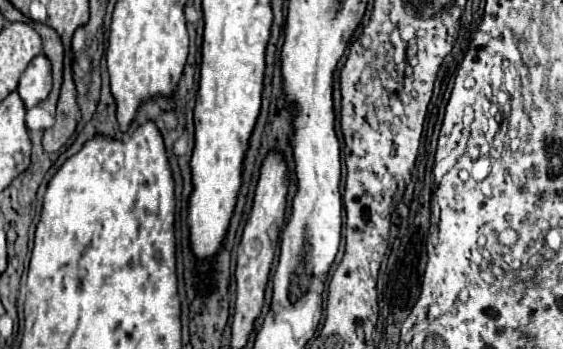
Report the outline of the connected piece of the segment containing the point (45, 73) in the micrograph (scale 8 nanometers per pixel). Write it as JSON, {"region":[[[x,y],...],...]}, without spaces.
{"region":[[[38,54],[24,70],[18,84],[18,94],[24,100],[26,108],[32,108],[38,102],[42,102],[50,94],[50,90],[52,90],[52,64],[44,54]]]}

